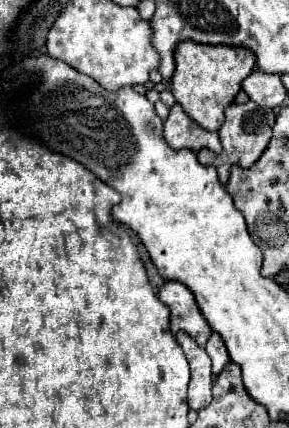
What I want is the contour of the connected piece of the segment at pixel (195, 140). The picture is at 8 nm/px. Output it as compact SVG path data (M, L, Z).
M175 103L165 119L165 141L171 149L191 149L199 151L203 147L211 149L213 153L221 153L221 143L217 133L201 129L183 109Z

